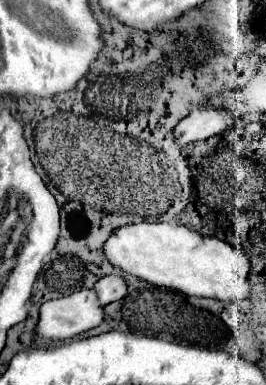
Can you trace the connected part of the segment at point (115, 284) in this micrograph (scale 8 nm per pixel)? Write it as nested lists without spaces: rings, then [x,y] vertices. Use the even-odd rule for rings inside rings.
[[[104,276],[94,284],[94,292],[98,294],[98,302],[106,306],[126,296],[126,284],[120,276]]]

